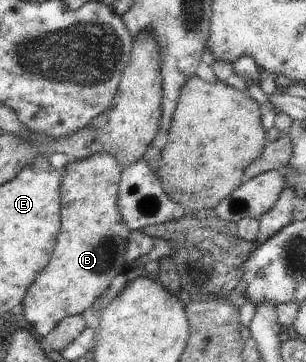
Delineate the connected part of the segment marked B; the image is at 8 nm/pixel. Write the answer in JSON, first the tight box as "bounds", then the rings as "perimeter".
{"bounds":[22,152,131,337],"perimeter":[[[102,152],[74,163],[67,163],[61,181],[61,226],[48,265],[40,272],[22,298],[24,319],[34,327],[36,337],[46,337],[66,316],[82,314],[98,301],[113,279],[123,270],[124,252],[131,234],[117,206],[119,181],[123,169],[112,154]]]}

